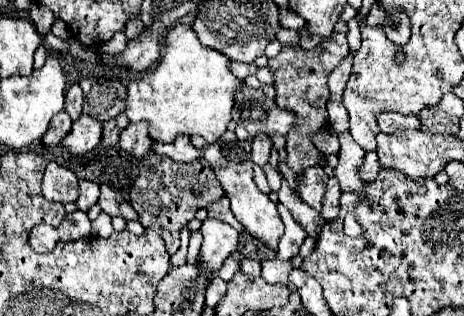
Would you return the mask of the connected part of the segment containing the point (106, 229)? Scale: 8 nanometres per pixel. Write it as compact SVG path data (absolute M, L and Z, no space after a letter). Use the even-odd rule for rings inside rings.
M105 212L99 214L97 220L91 222L93 226L93 236L99 236L99 238L109 238L113 234L113 226L111 226L111 216L107 216Z

